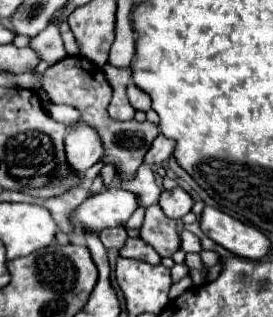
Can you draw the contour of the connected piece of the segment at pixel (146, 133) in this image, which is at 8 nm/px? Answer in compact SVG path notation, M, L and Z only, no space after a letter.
M66 55L64 59L56 61L52 67L44 71L42 79L42 89L50 95L52 103L64 103L72 105L80 111L80 121L88 123L94 131L98 131L98 137L102 141L102 163L114 165L118 175L126 181L126 173L136 173L136 169L142 165L144 155L158 135L158 127L152 125L150 121L138 123L138 121L114 121L108 115L108 103L112 99L112 87L104 75L104 71L88 61L82 55Z

